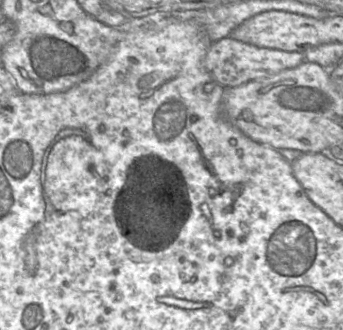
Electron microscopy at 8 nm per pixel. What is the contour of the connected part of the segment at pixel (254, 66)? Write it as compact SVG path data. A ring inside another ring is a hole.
M225 37L212 42L205 56L205 67L224 88L240 86L249 81L292 69L305 61L304 53L257 47L252 44Z

